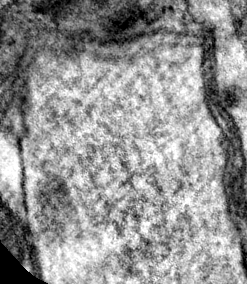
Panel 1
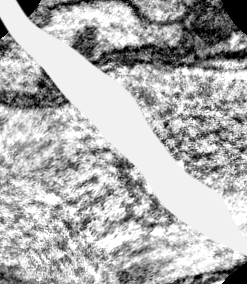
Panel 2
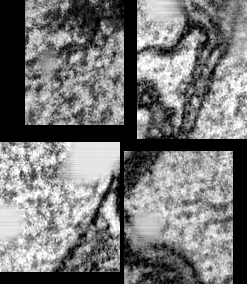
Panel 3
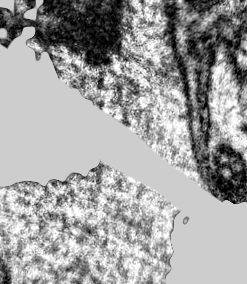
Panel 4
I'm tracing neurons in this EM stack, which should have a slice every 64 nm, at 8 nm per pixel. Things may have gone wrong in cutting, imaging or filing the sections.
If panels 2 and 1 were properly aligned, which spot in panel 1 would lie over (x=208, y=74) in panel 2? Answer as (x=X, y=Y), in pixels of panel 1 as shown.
(x=225, y=231)

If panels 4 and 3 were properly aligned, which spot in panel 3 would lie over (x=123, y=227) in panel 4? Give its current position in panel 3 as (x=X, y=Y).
(x=203, y=209)

